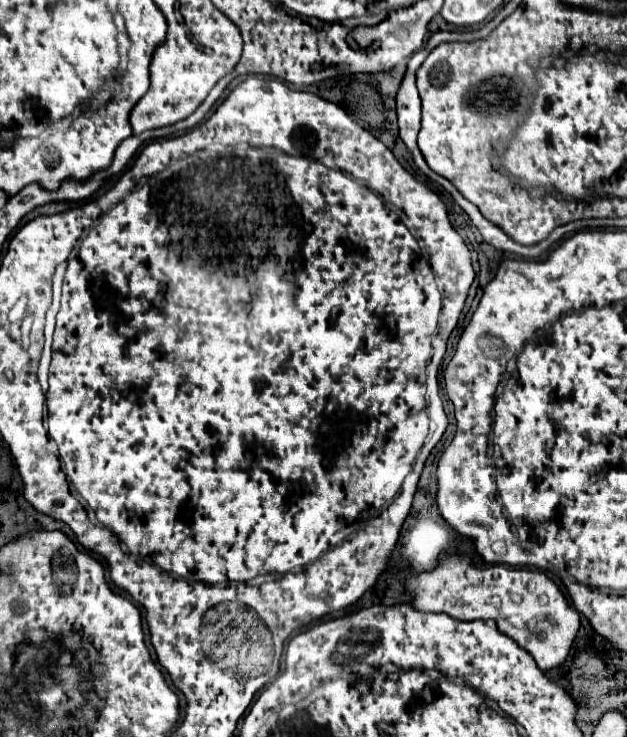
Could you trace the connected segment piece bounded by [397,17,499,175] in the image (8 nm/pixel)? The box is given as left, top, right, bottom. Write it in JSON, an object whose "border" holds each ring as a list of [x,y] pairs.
{"border":[[[495,17],[489,25],[483,25],[481,29],[477,29],[477,31],[469,31],[469,33],[449,33],[449,31],[439,31],[439,33],[435,33],[429,41],[427,41],[427,45],[421,49],[421,51],[417,51],[413,57],[411,57],[411,61],[409,61],[409,65],[407,65],[407,73],[405,73],[405,79],[403,79],[403,83],[401,83],[401,87],[399,87],[399,93],[397,93],[397,115],[399,115],[399,135],[401,135],[401,140],[405,145],[407,145],[407,149],[411,151],[411,155],[413,155],[413,161],[419,165],[419,169],[427,175],[427,171],[431,171],[429,167],[427,167],[427,163],[425,163],[425,159],[423,159],[423,155],[421,155],[421,151],[419,151],[419,147],[417,147],[417,133],[419,133],[419,121],[421,121],[421,99],[419,99],[419,93],[417,93],[417,85],[415,85],[415,73],[417,73],[417,69],[421,67],[421,63],[425,61],[425,57],[439,45],[439,43],[449,43],[449,41],[479,41],[479,39],[485,39],[495,27],[499,25],[499,17]]]}

